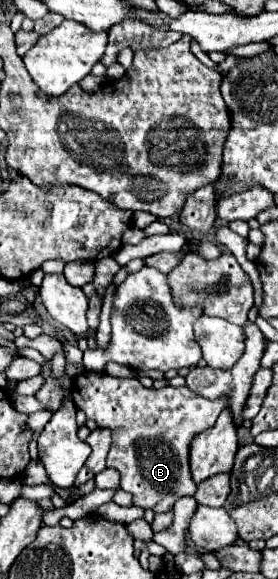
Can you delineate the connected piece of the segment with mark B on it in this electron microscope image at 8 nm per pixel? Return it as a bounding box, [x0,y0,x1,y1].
[72,372,230,512]

